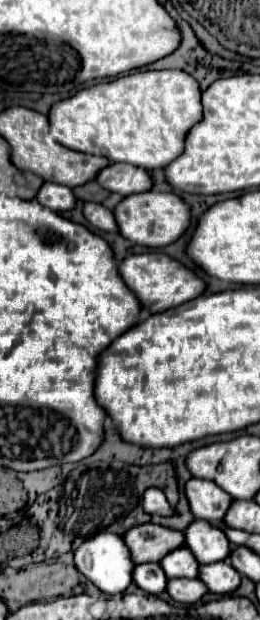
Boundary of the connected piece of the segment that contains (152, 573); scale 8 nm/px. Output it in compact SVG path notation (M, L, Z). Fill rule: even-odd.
M149 562L149 564L139 564L135 568L133 582L149 594L161 594L167 586L167 576L163 568L159 568L159 562Z

